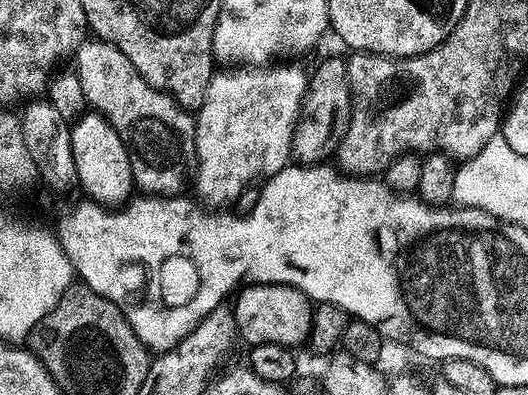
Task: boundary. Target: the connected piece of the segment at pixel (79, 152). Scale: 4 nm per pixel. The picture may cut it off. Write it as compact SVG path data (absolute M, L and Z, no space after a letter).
M88 112L71 126L73 164L77 164L79 186L90 201L104 208L118 208L132 197L135 177L129 164L129 152L121 136L99 114Z

